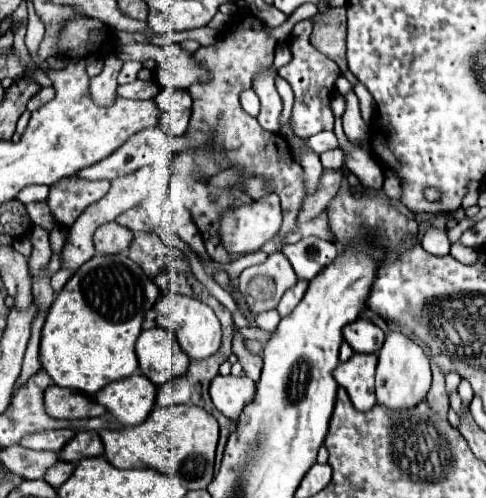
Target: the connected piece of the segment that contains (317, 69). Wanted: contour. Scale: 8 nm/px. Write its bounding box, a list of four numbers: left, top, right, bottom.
[279,21,339,137]

